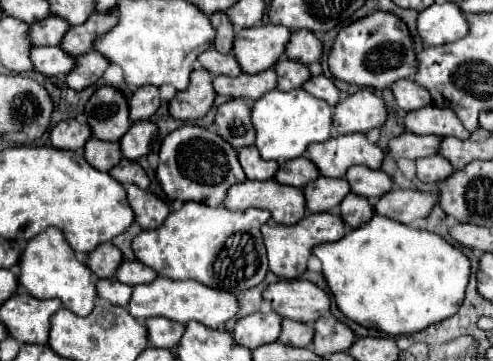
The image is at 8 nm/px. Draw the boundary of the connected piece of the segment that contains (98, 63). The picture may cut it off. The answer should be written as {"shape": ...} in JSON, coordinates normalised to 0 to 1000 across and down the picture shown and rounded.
{"shape":[[[183,139],[154,161],[150,194],[138,199],[138,211],[134,211],[134,233],[146,249],[170,249],[170,244],[195,233],[215,188],[219,188],[219,172],[199,144]]]}

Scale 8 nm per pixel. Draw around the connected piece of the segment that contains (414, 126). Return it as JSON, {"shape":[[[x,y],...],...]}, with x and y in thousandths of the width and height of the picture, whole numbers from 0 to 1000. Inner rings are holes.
{"shape":[[[884,294],[848,299],[848,305],[824,316],[819,349],[828,366],[880,371],[880,377],[897,377],[897,382],[921,377],[921,382],[945,388],[953,377],[953,366],[945,366],[937,338],[913,299],[884,299]]]}

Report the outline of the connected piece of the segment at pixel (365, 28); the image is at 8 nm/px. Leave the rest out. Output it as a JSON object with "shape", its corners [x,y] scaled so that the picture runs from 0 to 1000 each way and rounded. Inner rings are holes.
{"shape":[[[755,33],[698,72],[665,150],[665,188],[682,222],[734,244],[787,244],[803,222],[836,216],[844,199],[844,155],[824,66],[791,33]]]}

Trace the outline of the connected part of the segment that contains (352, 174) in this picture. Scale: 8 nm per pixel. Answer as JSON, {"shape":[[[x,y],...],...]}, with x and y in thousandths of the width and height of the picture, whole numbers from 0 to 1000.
{"shape":[[[734,460],[710,465],[710,476],[702,476],[702,499],[710,510],[714,537],[738,543],[751,560],[759,560],[783,526],[795,521],[795,493],[783,476],[751,471],[751,465],[734,465]]]}

